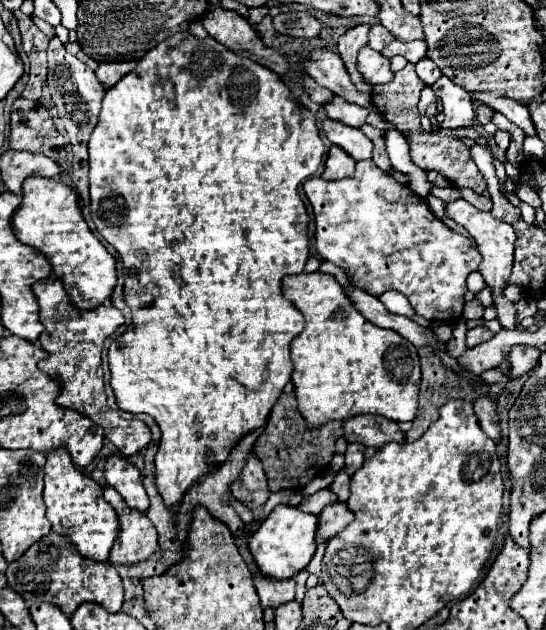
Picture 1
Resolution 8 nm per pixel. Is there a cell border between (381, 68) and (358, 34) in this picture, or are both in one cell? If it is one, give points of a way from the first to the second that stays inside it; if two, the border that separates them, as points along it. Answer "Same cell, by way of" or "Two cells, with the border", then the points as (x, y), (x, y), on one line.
Two cells, with the border (368, 45), (365, 45), (359, 51), (357, 67), (365, 81), (372, 83), (374, 86)

